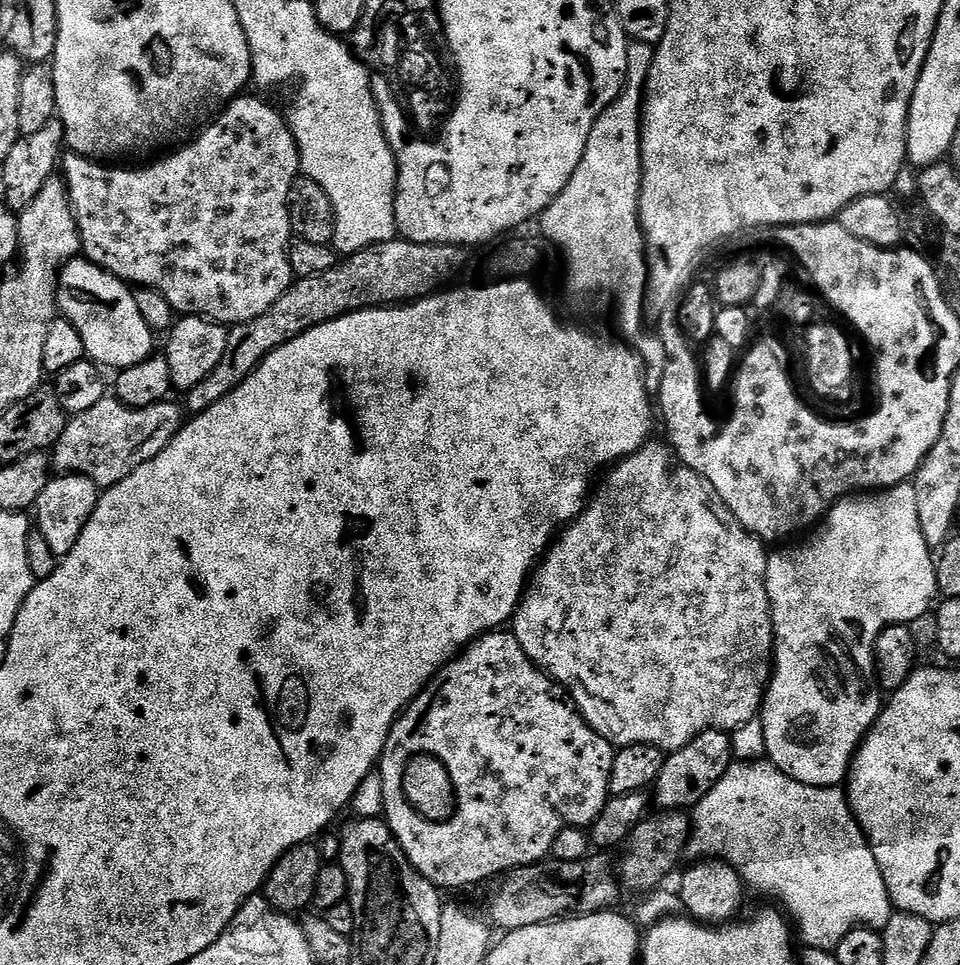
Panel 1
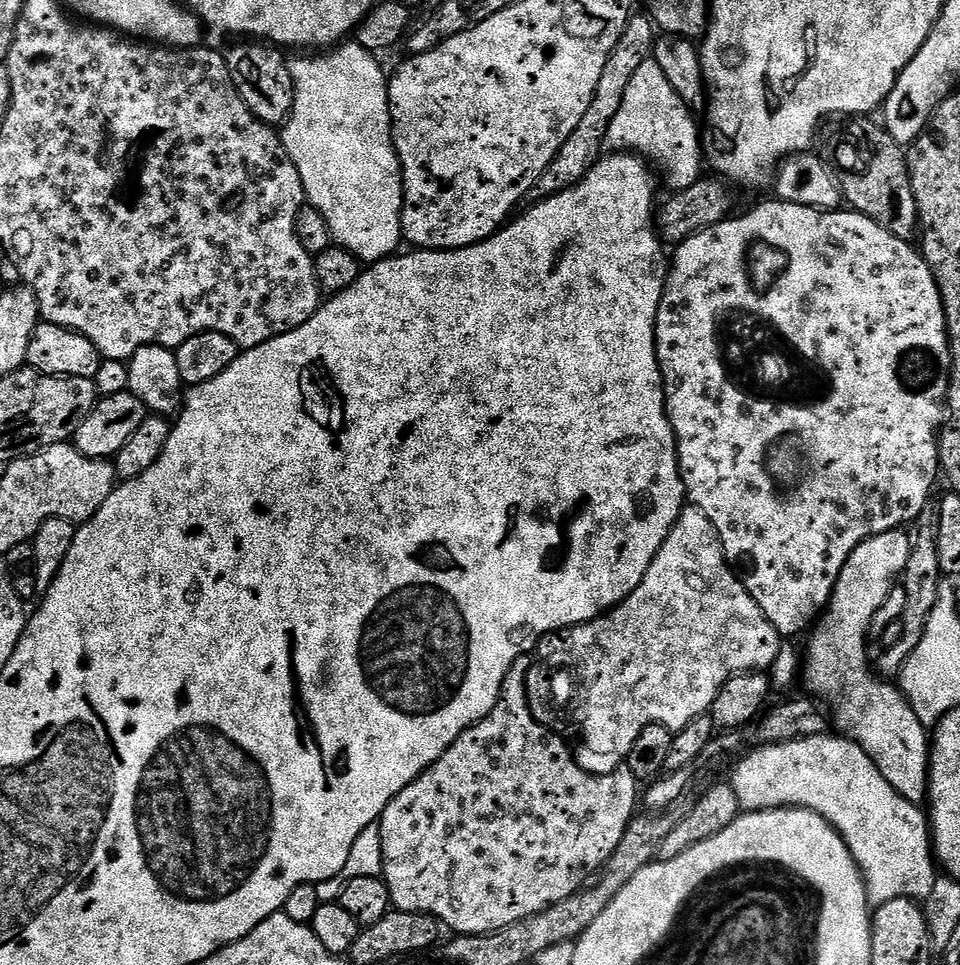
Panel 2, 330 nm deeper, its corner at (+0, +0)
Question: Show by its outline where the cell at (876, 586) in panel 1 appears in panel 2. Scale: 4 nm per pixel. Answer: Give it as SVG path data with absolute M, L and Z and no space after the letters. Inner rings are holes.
M897 530L895 532L887 532L886 534L878 534L877 536L871 536L866 542L862 542L862 546L858 546L858 550L854 550L854 554L850 554L850 558L846 562L846 566L842 566L842 574L838 574L838 582L834 586L834 590L832 591L832 597L828 600L828 607L824 609L822 615L815 621L814 627L811 629L810 635L807 637L808 640L808 656L806 652L806 659L803 661L802 664L802 684L805 684L806 687L809 688L811 695L816 698L821 698L820 696L829 696L827 707L830 709L832 707L831 715L834 717L834 728L837 733L843 734L848 737L848 739L853 740L858 746L862 746L862 750L866 750L866 754L870 754L870 758L875 762L876 769L882 774L882 778L886 778L886 782L890 782L890 786L894 786L896 790L898 790L898 794L902 794L902 798L906 798L908 801L911 802L911 804L915 804L917 806L923 805L925 801L928 799L928 758L930 755L930 732L929 729L924 725L923 722L918 718L918 714L914 714L914 710L912 709L912 704L910 701L908 701L908 697L904 695L903 691L899 687L896 688L894 685L895 683L889 682L887 679L881 678L877 673L874 671L873 665L870 663L868 664L868 644L869 643L869 635L868 631L870 630L870 622L874 618L874 614L878 614L878 606L882 606L882 602L886 602L886 598L890 594L890 590L894 587L897 587L898 581L903 577L904 575L904 567L906 566L906 562L910 558L910 550L912 549L912 542L913 537L911 535L907 536L907 531L904 530Z

